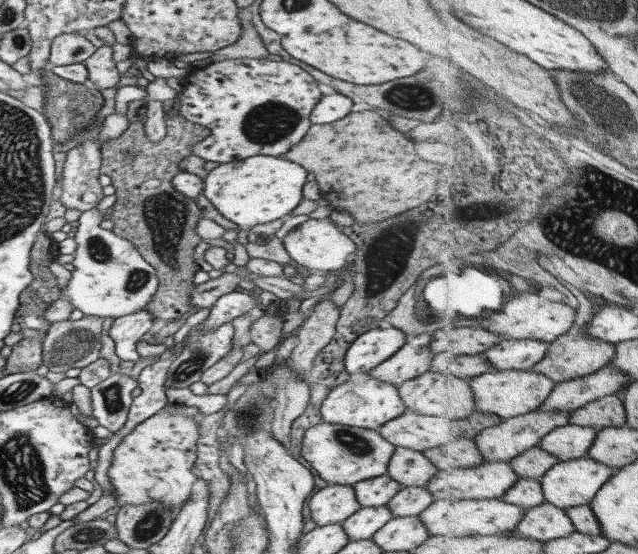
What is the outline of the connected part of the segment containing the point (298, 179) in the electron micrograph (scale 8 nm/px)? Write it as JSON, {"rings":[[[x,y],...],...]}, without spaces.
{"rings":[[[259,156],[219,164],[207,172],[202,194],[225,219],[240,229],[252,231],[255,225],[284,219],[302,200],[307,171],[285,158]]]}

